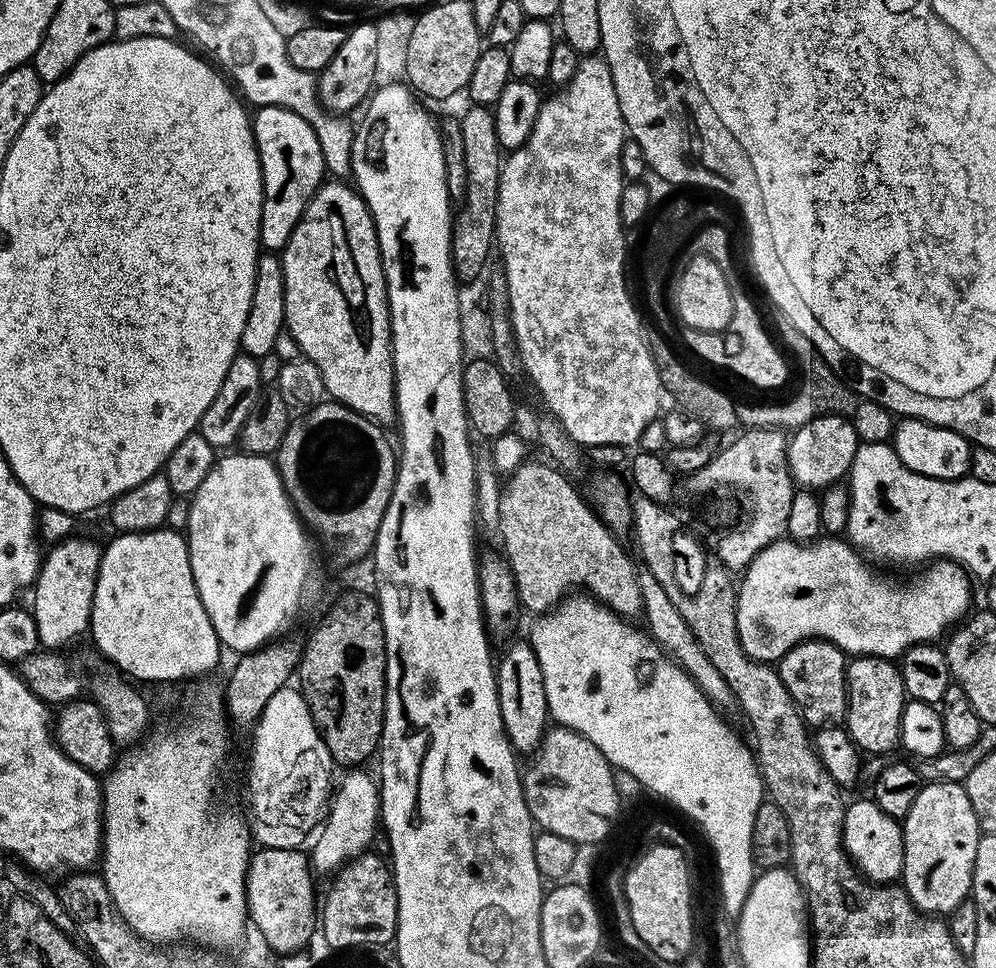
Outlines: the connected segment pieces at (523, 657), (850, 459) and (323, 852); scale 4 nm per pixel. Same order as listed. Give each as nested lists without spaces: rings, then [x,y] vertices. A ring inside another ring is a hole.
[[[531,643],[512,644],[504,652],[504,657],[499,657],[495,665],[496,670],[496,689],[498,690],[498,706],[502,710],[502,722],[504,732],[508,740],[512,743],[513,749],[517,753],[535,753],[544,740],[544,733],[550,724],[548,715],[548,703],[546,702],[546,686],[544,685],[544,671],[540,665],[540,659],[536,656],[536,648]]]
[[[815,416],[788,436],[788,468],[801,489],[823,490],[841,483],[854,462],[861,441],[851,419],[846,416]]]
[[[348,770],[343,773],[344,777],[340,780],[340,789],[336,788],[334,795],[331,797],[330,800],[330,807],[327,809],[326,819],[323,821],[322,827],[319,829],[318,835],[315,837],[316,845],[313,846],[312,852],[310,851],[310,863],[315,869],[317,873],[320,872],[329,872],[329,874],[335,874],[340,871],[341,868],[344,867],[348,861],[353,860],[356,856],[359,856],[362,852],[369,851],[370,845],[368,844],[371,842],[372,839],[376,836],[376,828],[378,832],[378,825],[381,823],[380,818],[380,789],[378,787],[377,781],[375,779],[372,780],[370,777],[364,773],[364,770]]]

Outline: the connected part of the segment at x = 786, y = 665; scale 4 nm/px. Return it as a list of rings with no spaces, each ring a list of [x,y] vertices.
[[[803,640],[796,644],[778,662],[778,671],[790,698],[800,711],[800,717],[809,729],[835,728],[843,725],[848,695],[846,694],[846,653],[828,640]]]

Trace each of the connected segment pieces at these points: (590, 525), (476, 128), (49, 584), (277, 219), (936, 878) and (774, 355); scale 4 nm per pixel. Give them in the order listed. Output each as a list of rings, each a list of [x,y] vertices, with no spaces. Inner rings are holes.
[[[526,460],[524,463],[520,464],[516,471],[509,475],[509,480],[505,481],[505,484],[501,487],[500,491],[500,544],[504,546],[504,558],[508,561],[508,567],[514,574],[517,601],[519,605],[524,609],[524,607],[530,611],[534,612],[536,616],[546,614],[553,611],[571,592],[570,588],[584,588],[590,592],[589,595],[596,599],[599,603],[603,604],[605,607],[611,609],[615,614],[621,615],[625,618],[636,618],[632,616],[639,617],[643,613],[644,603],[642,602],[641,587],[638,586],[638,576],[639,571],[635,562],[635,559],[624,550],[623,546],[613,537],[613,531],[608,527],[608,525],[600,519],[596,514],[595,509],[589,504],[589,501],[576,490],[575,486],[565,477],[567,476],[561,469],[558,469],[555,465],[551,463],[542,462],[531,462],[531,460]]]
[[[468,106],[459,122],[466,150],[466,198],[459,205],[452,222],[452,268],[464,281],[474,279],[483,270],[488,255],[494,252],[502,149],[498,142],[498,130],[494,130],[492,108]]]
[[[73,534],[47,549],[40,561],[40,573],[36,575],[30,603],[32,617],[38,622],[41,649],[64,650],[67,644],[74,643],[83,632],[85,635],[89,631],[101,551],[99,543],[96,545],[79,534]]]
[[[257,107],[251,121],[264,183],[260,242],[265,249],[283,250],[298,218],[302,218],[309,198],[325,183],[322,146],[318,146],[318,138],[306,118],[285,108]]]
[[[925,783],[914,806],[902,817],[904,874],[902,887],[910,902],[925,914],[947,914],[969,899],[974,862],[980,845],[980,823],[963,783]]]
[[[748,295],[745,300],[734,300],[734,314],[728,327],[722,332],[703,332],[687,329],[683,333],[688,348],[696,356],[701,356],[708,364],[716,368],[725,368],[760,388],[780,388],[788,380],[788,364],[784,361],[785,353],[776,349],[777,341],[768,337],[760,316],[756,313],[753,297]],[[744,308],[744,312],[740,312]],[[784,355],[784,356],[783,356]]]

